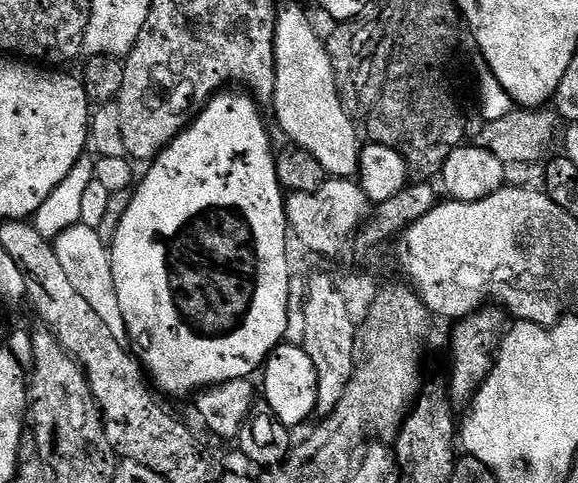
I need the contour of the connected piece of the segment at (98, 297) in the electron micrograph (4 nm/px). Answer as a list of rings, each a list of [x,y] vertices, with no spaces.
[[[75,225],[67,228],[58,238],[52,239],[55,256],[63,264],[71,285],[79,291],[79,296],[91,304],[91,308],[107,324],[107,328],[116,338],[128,339],[127,324],[123,320],[123,308],[119,308],[119,292],[115,292],[115,276],[110,247],[99,240],[96,229],[91,226]]]

